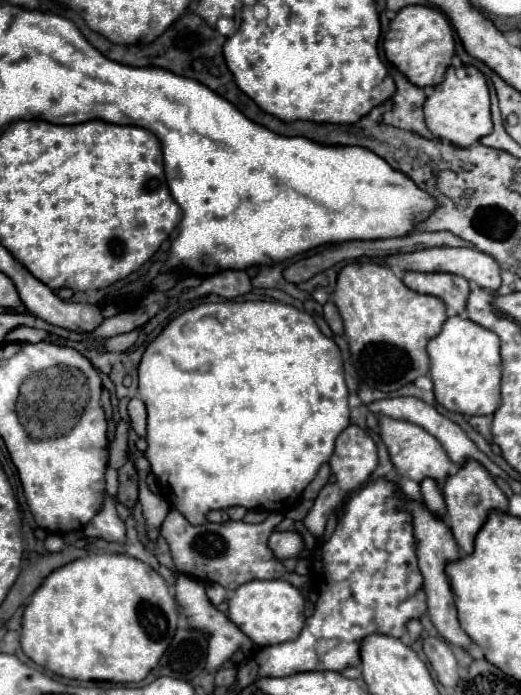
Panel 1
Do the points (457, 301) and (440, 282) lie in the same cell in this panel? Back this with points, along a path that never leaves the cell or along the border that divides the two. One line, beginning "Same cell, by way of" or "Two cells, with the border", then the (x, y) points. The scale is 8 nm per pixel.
Same cell, by way of (448, 293)

